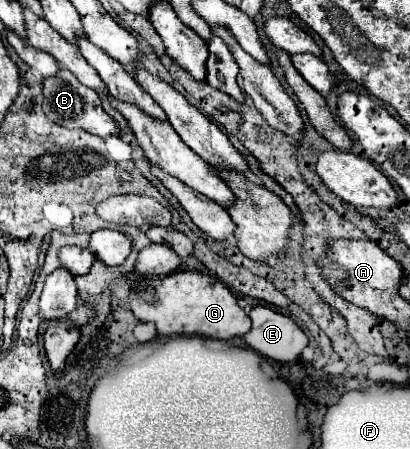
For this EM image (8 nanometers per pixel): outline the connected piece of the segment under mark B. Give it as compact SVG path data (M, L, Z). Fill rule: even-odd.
M60 70L54 78L46 78L42 86L44 86L44 112L52 122L64 128L80 128L100 138L120 136L120 126L102 110L100 96L88 86L80 84L72 72Z

